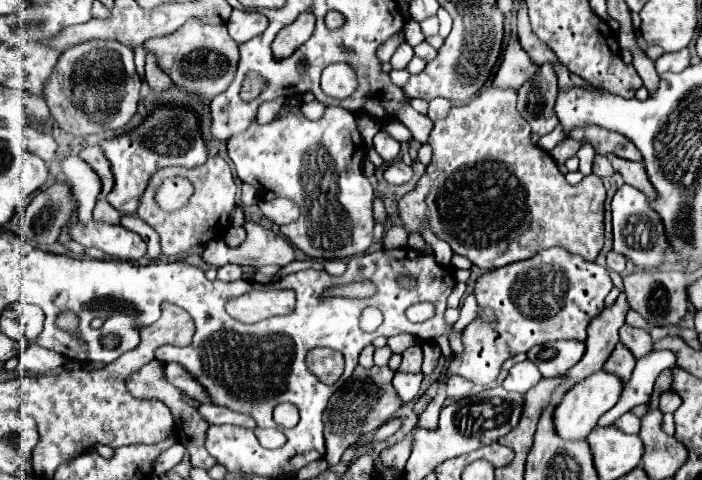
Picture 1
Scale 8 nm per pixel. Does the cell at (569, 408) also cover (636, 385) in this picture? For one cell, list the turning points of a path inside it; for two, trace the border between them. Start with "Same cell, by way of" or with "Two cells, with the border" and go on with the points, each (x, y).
Two cells, with the border (597, 426), (600, 417), (603, 417), (612, 407), (615, 407), (616, 403), (620, 400), (624, 392), (625, 382)

